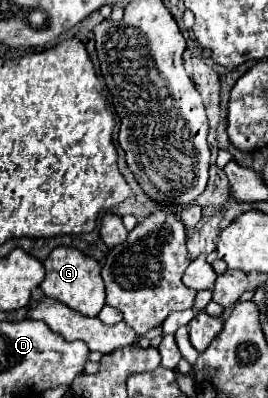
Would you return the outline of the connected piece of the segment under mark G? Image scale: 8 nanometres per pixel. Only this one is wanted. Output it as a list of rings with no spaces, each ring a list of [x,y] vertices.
[[[57,247],[43,261],[43,265],[47,271],[45,281],[41,283],[45,297],[61,301],[67,307],[71,307],[71,309],[75,309],[87,317],[99,315],[99,311],[105,305],[105,285],[101,279],[101,265],[95,259],[83,255],[81,251],[77,251],[73,247]]]

